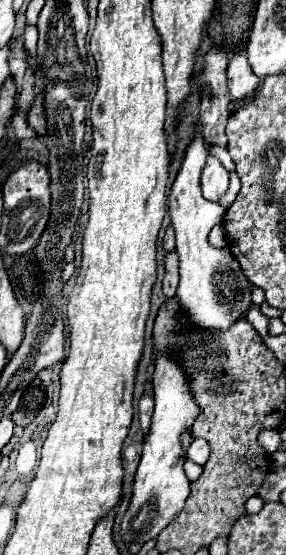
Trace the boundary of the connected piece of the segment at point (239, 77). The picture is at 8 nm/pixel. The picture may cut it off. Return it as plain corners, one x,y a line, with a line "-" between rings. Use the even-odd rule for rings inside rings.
241,52
231,54
227,68
227,86
233,102
243,102
251,98
259,90
261,80
251,72
247,56

